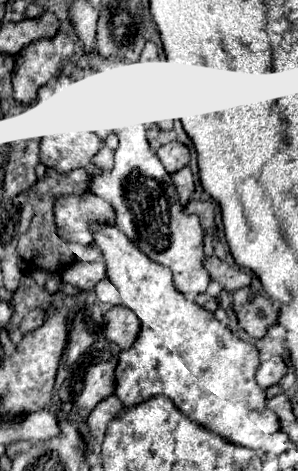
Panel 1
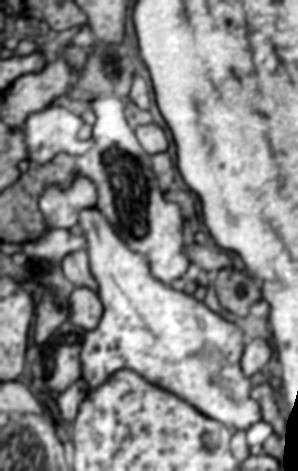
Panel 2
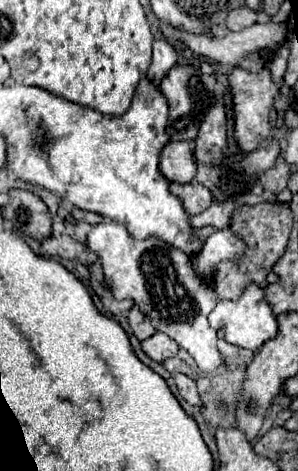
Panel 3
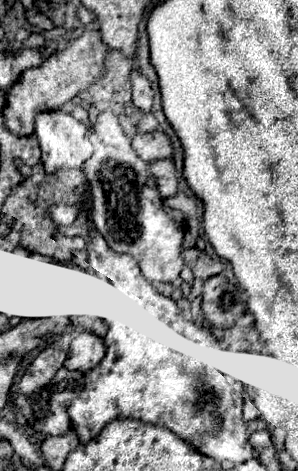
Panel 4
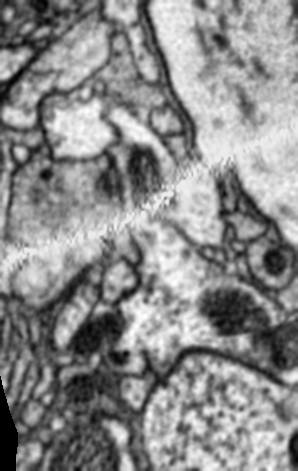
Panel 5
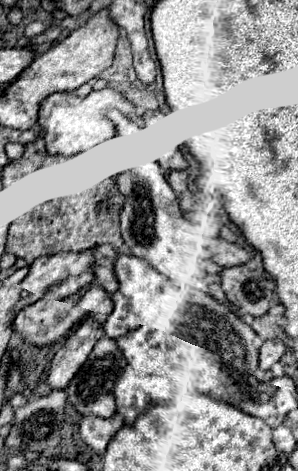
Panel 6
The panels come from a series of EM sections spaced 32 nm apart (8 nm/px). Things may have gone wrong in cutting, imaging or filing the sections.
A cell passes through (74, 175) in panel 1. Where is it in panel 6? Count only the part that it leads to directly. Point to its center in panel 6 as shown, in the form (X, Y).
(50, 219)

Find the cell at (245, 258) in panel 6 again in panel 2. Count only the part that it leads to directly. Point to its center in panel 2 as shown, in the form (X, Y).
(209, 261)

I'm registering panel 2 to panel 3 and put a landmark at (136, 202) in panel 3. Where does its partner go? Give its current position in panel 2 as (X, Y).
(133, 289)

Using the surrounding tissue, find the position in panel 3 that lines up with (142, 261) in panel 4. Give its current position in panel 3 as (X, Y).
(128, 240)

